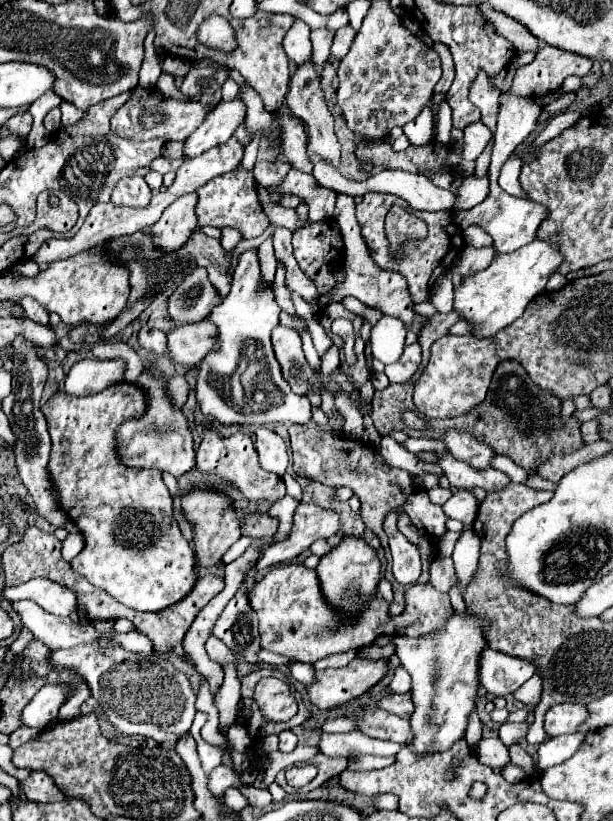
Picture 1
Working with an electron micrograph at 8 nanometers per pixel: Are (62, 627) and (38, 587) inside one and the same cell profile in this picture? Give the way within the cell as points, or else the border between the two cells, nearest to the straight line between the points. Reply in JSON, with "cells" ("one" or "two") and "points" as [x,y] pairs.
{"cells":"two","points":[[11,601],[28,600],[29,602],[37,603],[49,614],[64,617],[71,616]]}

